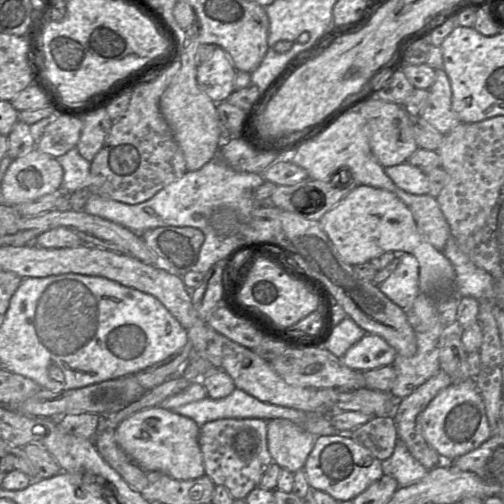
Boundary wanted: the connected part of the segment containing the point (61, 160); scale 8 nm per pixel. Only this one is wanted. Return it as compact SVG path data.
M77 147L55 159L63 169L61 190L71 194L83 188L84 182L89 176L90 162L80 155Z

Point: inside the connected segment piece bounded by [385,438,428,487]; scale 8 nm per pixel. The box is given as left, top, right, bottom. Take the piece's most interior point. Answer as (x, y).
(402, 466)

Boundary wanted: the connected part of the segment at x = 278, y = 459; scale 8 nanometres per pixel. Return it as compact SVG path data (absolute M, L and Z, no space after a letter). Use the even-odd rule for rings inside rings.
M284 418L267 421L267 446L273 461L295 473L303 469L313 449L315 436Z

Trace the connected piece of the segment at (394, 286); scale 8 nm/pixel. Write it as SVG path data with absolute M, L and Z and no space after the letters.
M393 252L400 258L397 268L380 285L379 289L392 302L401 308L410 308L420 293L419 263L417 259L406 252Z

